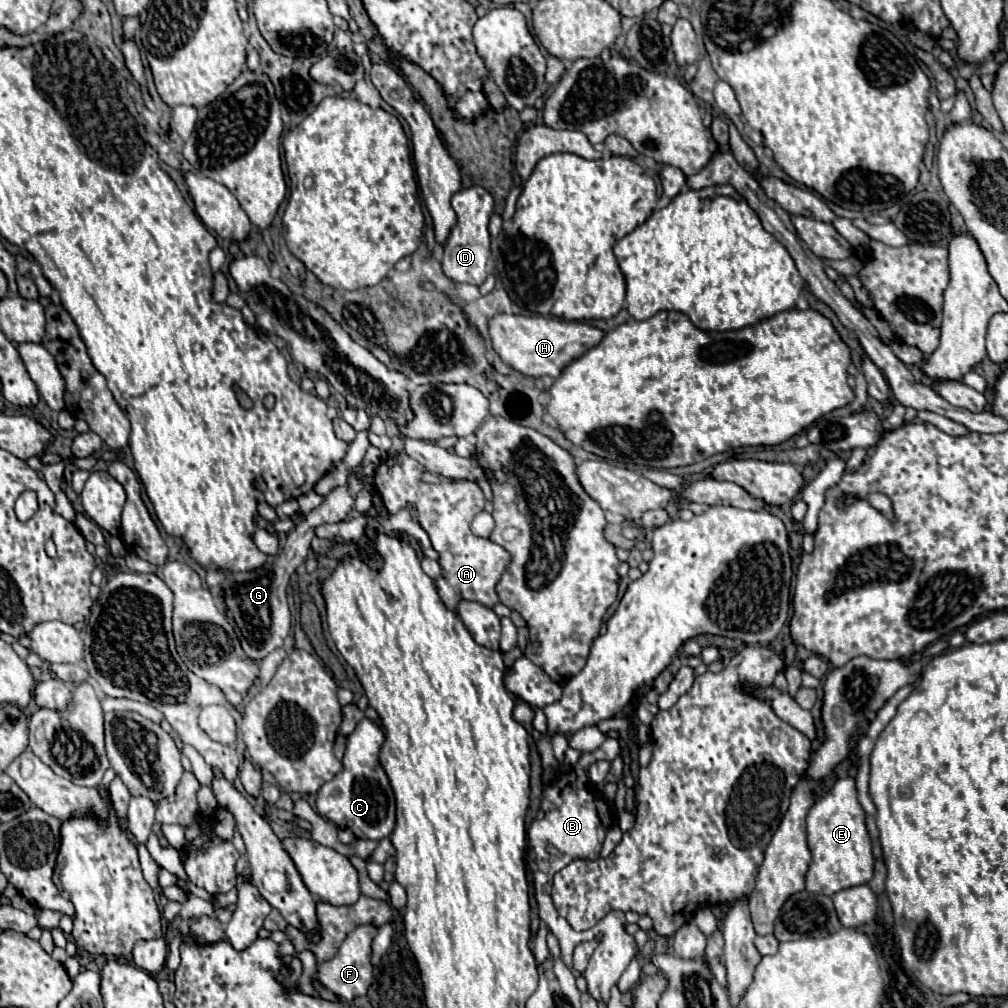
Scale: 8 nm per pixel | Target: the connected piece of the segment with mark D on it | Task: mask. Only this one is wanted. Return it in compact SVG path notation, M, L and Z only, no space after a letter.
M474 185L468 189L460 189L452 197L452 207L458 215L458 223L450 231L450 237L444 245L444 257L442 257L442 269L446 277L450 277L456 283L470 283L470 285L482 285L488 277L486 263L490 257L490 233L488 233L488 221L494 209L492 195Z

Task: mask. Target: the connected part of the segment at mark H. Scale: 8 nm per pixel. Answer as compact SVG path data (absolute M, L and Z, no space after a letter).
M496 315L490 321L490 337L494 351L502 357L502 361L522 375L528 377L544 377L550 375L558 379L558 373L570 365L570 361L578 359L586 349L592 349L602 341L604 331L583 321L568 321L558 317L544 315Z

